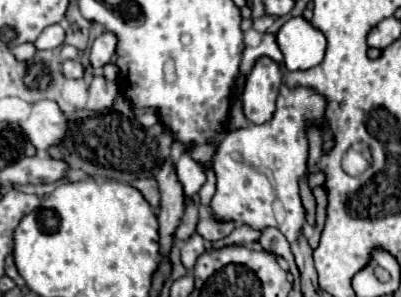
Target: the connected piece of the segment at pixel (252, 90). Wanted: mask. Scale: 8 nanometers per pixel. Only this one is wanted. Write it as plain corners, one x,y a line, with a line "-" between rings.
259,58
243,90
243,112
249,122
263,124
271,120
281,82
283,82
281,66
271,58

